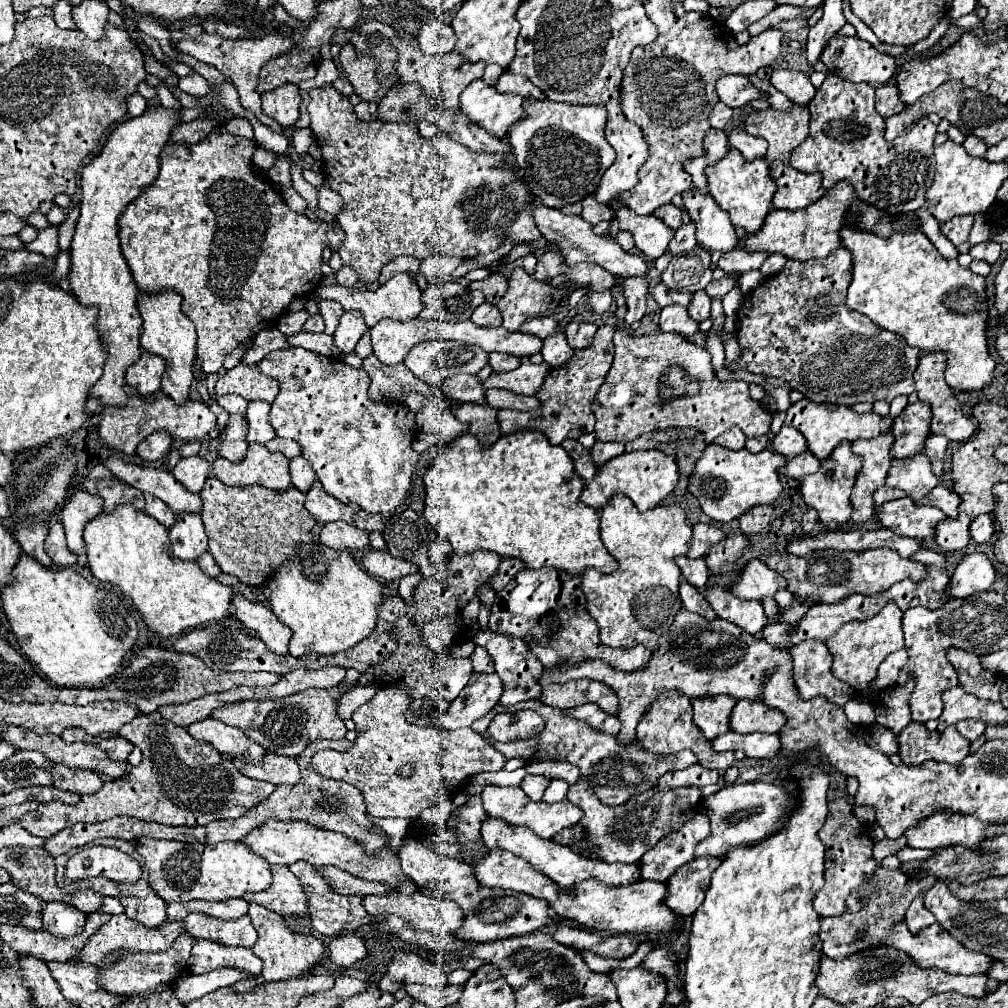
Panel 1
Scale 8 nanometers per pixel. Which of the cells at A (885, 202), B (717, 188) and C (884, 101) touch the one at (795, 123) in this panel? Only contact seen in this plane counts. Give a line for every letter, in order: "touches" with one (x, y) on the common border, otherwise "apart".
A: touches (798, 145)
B: touches (770, 178)
C: apart

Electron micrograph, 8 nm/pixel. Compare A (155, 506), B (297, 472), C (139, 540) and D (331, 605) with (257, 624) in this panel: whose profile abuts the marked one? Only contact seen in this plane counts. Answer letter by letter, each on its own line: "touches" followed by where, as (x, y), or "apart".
A: apart
B: apart
C: touches (230, 604)
D: touches (286, 625)

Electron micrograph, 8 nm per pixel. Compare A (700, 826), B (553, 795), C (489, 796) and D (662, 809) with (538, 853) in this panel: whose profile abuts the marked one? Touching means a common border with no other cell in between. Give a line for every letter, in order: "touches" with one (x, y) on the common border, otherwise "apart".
A: touches (640, 872)
B: apart
C: touches (519, 825)
D: touches (618, 862)

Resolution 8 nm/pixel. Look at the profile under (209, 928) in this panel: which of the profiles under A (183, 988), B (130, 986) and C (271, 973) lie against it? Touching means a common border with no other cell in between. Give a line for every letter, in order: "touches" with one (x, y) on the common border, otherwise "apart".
A: apart
B: touches (189, 935)
C: touches (254, 928)

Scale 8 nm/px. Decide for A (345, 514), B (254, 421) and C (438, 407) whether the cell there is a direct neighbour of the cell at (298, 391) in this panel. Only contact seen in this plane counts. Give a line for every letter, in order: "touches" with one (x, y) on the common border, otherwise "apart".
A: touches (334, 496)
B: touches (270, 422)
C: touches (415, 422)

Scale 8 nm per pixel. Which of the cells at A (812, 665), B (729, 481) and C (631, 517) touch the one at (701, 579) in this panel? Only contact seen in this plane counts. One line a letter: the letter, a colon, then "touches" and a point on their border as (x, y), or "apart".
A: apart
B: apart
C: touches (677, 565)

